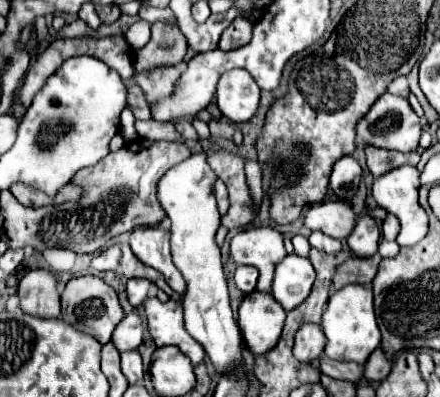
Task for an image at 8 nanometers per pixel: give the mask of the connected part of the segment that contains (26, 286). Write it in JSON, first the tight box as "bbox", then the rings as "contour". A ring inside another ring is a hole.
{"bbox":[19,269,61,317],"contour":[[[47,269],[27,271],[19,281],[19,297],[21,309],[27,315],[59,317],[61,313],[57,279]]]}

